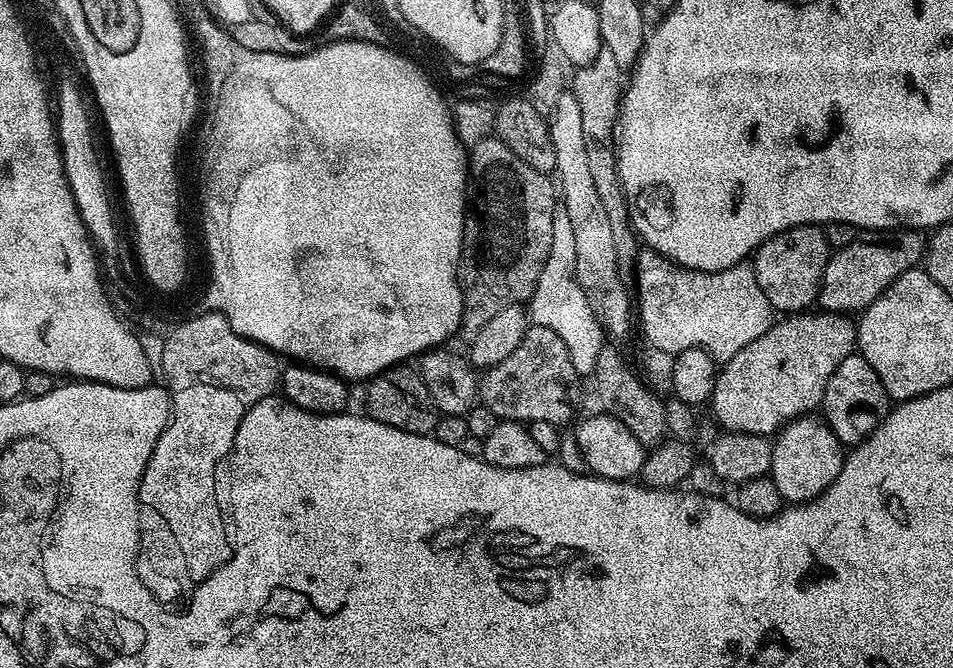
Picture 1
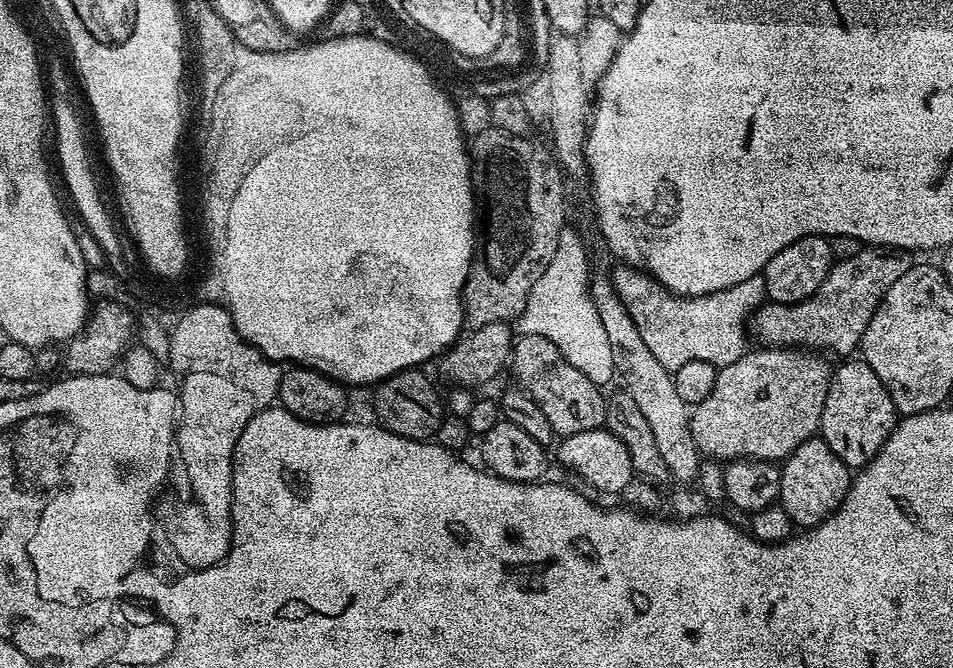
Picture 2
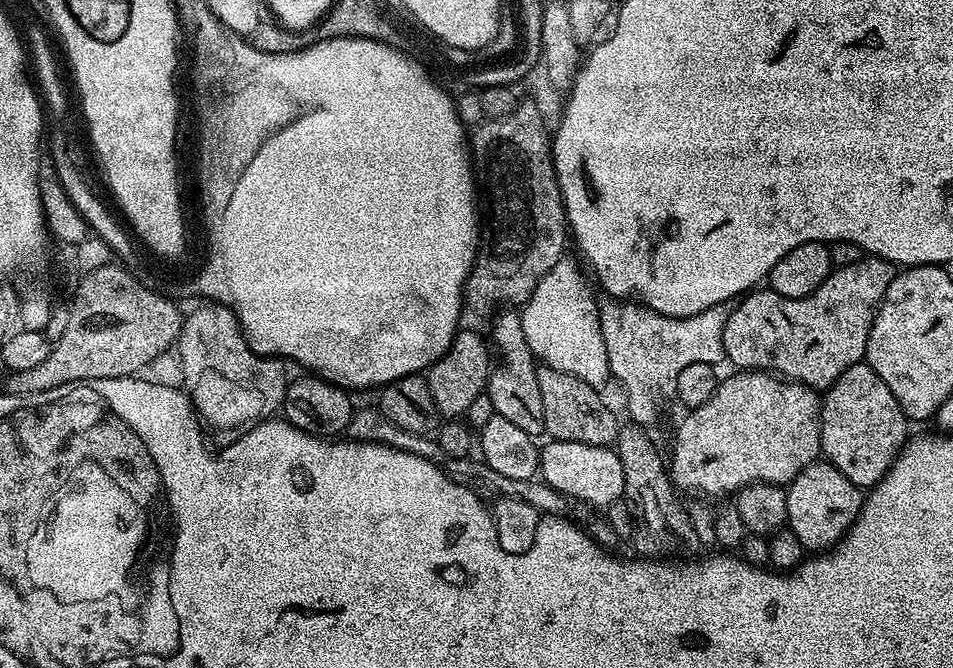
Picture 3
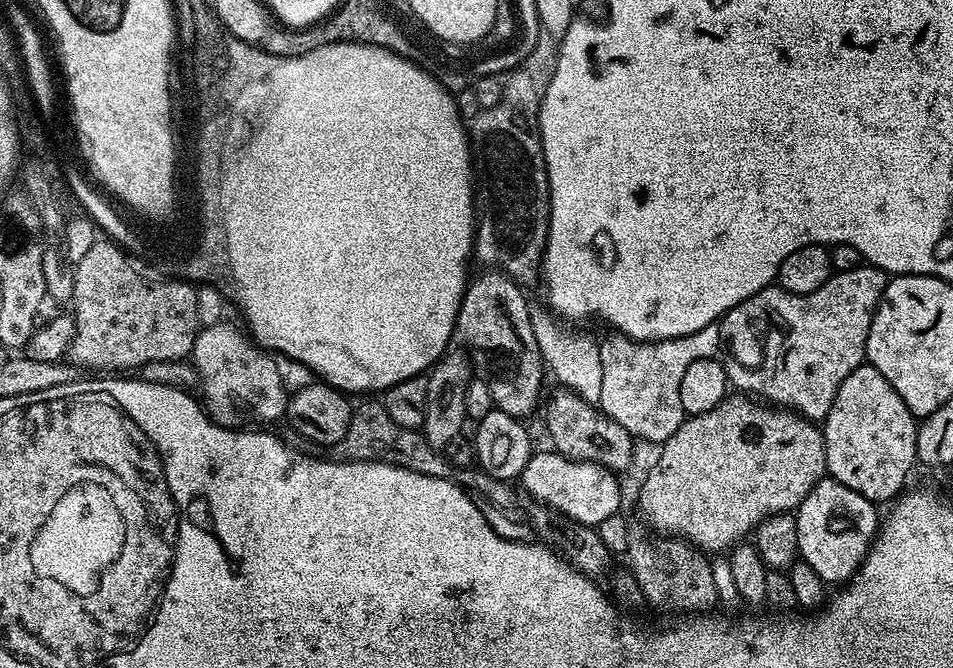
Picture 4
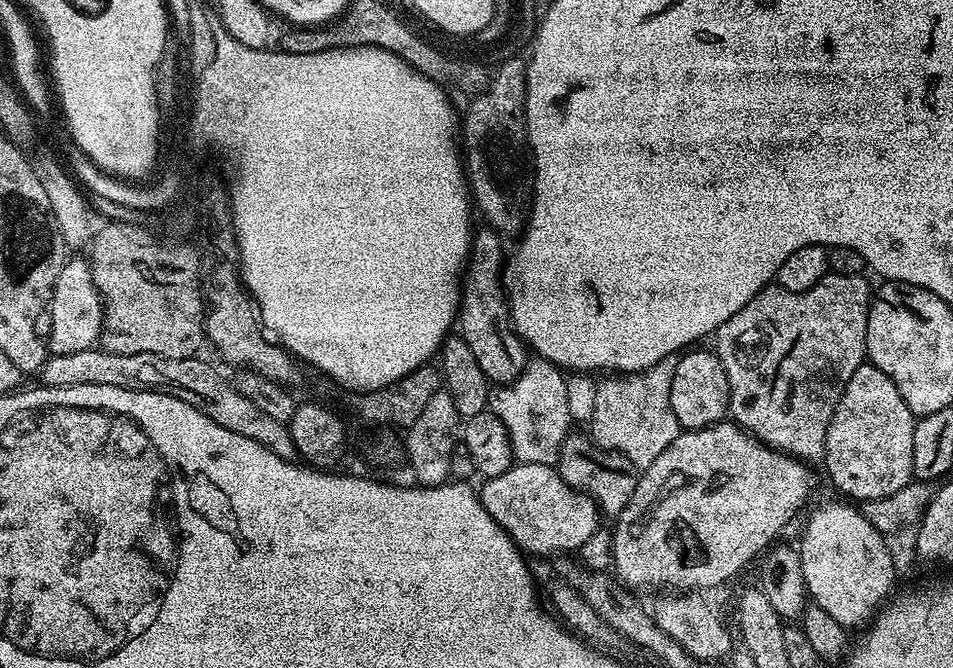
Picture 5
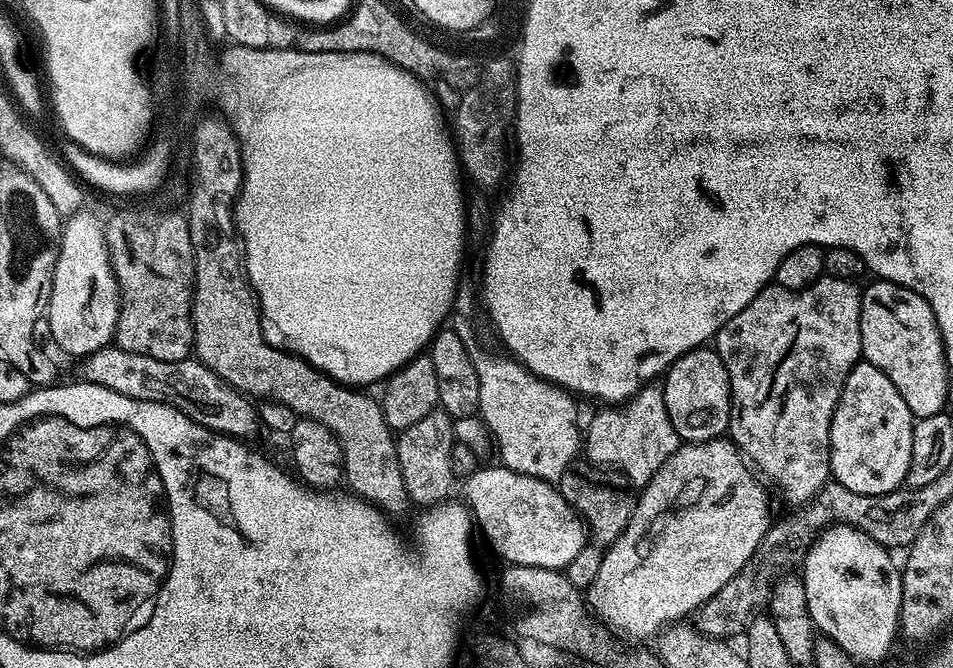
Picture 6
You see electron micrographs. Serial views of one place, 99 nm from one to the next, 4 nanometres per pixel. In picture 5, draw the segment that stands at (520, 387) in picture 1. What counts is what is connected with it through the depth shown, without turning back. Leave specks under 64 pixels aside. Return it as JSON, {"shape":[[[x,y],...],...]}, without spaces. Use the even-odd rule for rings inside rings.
{"shape":[[[569,434],[565,438],[564,444],[560,447],[559,474],[572,488],[587,492],[596,501],[599,511],[605,517],[615,518],[627,506],[630,498],[634,498],[638,470],[634,462],[626,458],[626,454],[599,447],[587,435],[584,436]]]}

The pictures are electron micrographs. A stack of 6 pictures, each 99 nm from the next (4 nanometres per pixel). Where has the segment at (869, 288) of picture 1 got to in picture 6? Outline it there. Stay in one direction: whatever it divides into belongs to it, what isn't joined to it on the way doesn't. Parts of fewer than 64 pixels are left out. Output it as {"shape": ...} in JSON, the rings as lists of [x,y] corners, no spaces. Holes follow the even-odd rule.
{"shape":[[[827,274],[821,276],[820,279],[812,283],[809,288],[801,288],[799,292],[795,292],[789,288],[783,288],[780,284],[773,282],[756,295],[754,302],[750,302],[750,306],[746,306],[746,310],[738,310],[738,314],[734,314],[734,318],[730,318],[730,322],[722,325],[722,327],[716,331],[714,337],[714,347],[726,366],[728,377],[730,378],[730,386],[732,387],[730,439],[746,457],[747,463],[751,465],[773,489],[776,487],[790,503],[794,504],[792,506],[803,506],[807,504],[809,500],[816,497],[821,488],[829,483],[832,474],[832,467],[830,466],[830,422],[834,418],[834,410],[838,406],[838,398],[842,394],[846,378],[850,374],[850,370],[861,359],[862,330],[860,329],[860,293],[861,289],[857,287],[853,281],[834,278]]]}

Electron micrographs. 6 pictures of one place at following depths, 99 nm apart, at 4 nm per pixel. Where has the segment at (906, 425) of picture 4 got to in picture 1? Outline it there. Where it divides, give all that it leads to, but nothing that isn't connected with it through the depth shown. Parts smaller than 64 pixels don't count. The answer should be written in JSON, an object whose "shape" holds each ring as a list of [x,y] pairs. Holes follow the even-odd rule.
{"shape":[[[859,354],[842,358],[838,370],[834,370],[830,382],[826,382],[822,405],[822,419],[834,430],[841,445],[855,446],[863,442],[888,417],[889,411],[890,397],[886,394],[886,386],[882,386],[882,378],[874,374],[874,366]]]}

